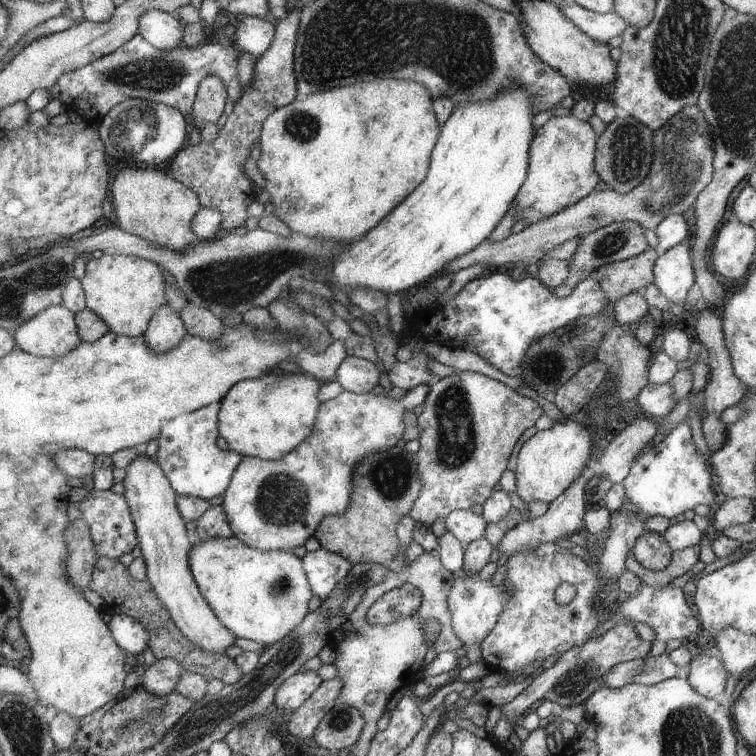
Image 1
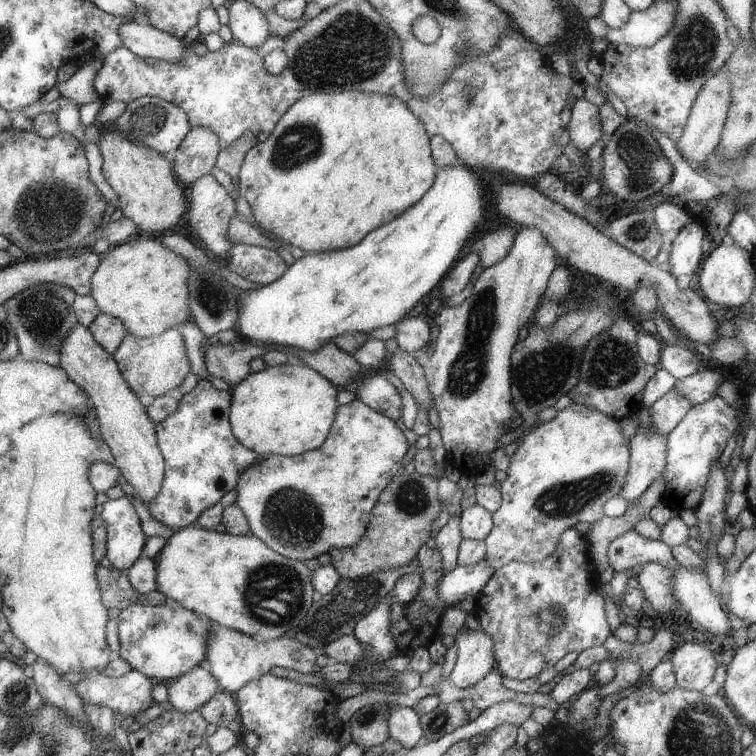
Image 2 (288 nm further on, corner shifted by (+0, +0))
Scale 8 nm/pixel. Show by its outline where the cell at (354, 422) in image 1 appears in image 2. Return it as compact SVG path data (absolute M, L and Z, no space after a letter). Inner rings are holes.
M355 398L353 402L339 406L331 432L319 450L299 456L263 456L259 462L249 466L235 488L235 504L247 516L251 536L263 540L271 550L285 558L311 562L323 552L351 550L361 542L367 532L371 510L379 504L379 496L387 484L397 476L405 454L407 444L395 422Z

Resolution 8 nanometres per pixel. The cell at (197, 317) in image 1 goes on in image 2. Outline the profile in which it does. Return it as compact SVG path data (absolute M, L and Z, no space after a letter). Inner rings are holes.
M241 338L235 340L235 344L225 344L219 348L209 346L205 352L205 368L209 376L217 376L223 382L229 384L229 390L237 386L243 378L251 374L249 362L253 358L261 358L269 348L259 344L249 344Z

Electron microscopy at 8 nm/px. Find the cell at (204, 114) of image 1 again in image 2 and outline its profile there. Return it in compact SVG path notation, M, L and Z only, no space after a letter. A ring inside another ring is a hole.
M191 128L173 156L175 178L179 178L179 182L183 182L187 188L193 186L199 178L209 176L219 152L219 136L215 136L213 130Z

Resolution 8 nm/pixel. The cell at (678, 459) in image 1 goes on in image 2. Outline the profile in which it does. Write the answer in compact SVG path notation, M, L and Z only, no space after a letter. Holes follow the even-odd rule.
M715 396L705 404L693 406L683 416L683 420L667 434L667 466L663 472L663 502L667 506L675 508L675 512L681 512L685 506L689 510L697 508L699 500L703 498L711 468L717 460L721 460L723 450L727 448L727 442L733 434L737 434L737 412L721 396Z

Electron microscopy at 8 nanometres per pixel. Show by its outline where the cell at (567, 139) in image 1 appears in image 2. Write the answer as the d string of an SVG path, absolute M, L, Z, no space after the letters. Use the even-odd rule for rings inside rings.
M585 98L571 102L571 114L569 124L565 126L569 132L569 138L577 146L577 150L585 156L585 152L601 138L601 116L599 108L587 102Z

